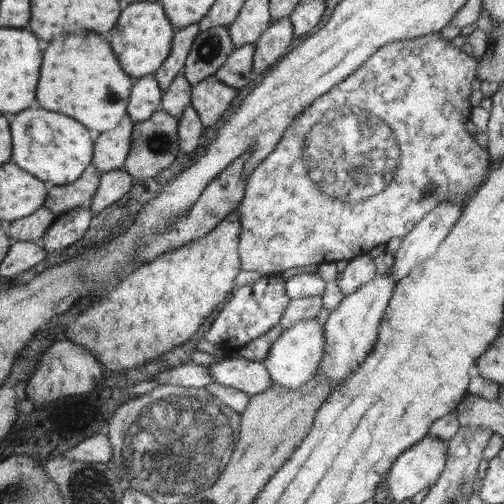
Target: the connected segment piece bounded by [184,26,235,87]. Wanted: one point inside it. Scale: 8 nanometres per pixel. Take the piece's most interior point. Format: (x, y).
(211, 49)

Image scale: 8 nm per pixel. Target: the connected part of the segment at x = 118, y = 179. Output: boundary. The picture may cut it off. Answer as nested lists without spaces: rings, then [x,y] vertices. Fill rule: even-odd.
[[[126,168],[105,172],[99,191],[90,203],[94,214],[100,214],[108,207],[121,201],[135,187],[137,181]]]

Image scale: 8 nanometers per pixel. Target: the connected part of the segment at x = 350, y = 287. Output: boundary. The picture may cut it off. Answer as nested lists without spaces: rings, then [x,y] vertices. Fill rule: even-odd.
[[[369,254],[355,256],[348,261],[348,265],[337,280],[338,288],[345,294],[356,292],[359,286],[372,282],[377,275],[376,264]]]

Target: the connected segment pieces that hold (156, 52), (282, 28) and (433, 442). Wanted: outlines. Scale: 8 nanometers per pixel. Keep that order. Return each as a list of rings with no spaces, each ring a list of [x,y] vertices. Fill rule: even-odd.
[[[138,1],[136,4],[130,3],[130,6],[123,10],[118,28],[112,30],[112,44],[116,44],[116,55],[119,56],[124,69],[139,80],[161,70],[172,54],[177,31],[164,4],[158,1]]]
[[[289,16],[273,20],[255,42],[255,74],[267,72],[294,44],[294,29]]]
[[[426,436],[400,454],[385,478],[385,495],[394,502],[402,502],[434,485],[444,471],[447,446],[443,441]]]

